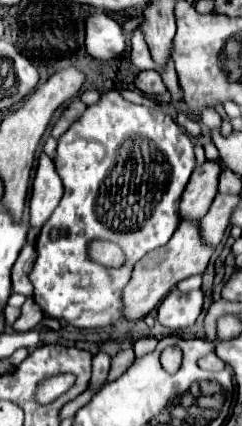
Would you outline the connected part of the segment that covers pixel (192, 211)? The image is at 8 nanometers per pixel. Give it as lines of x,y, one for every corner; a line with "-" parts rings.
219,161
203,163
193,171
185,193
181,195
181,219
199,221
211,207
217,195
217,179
219,179

